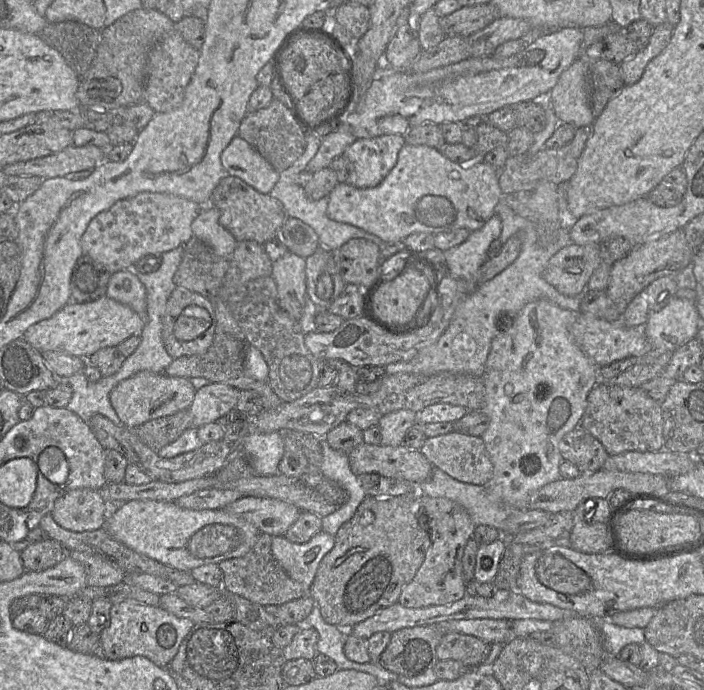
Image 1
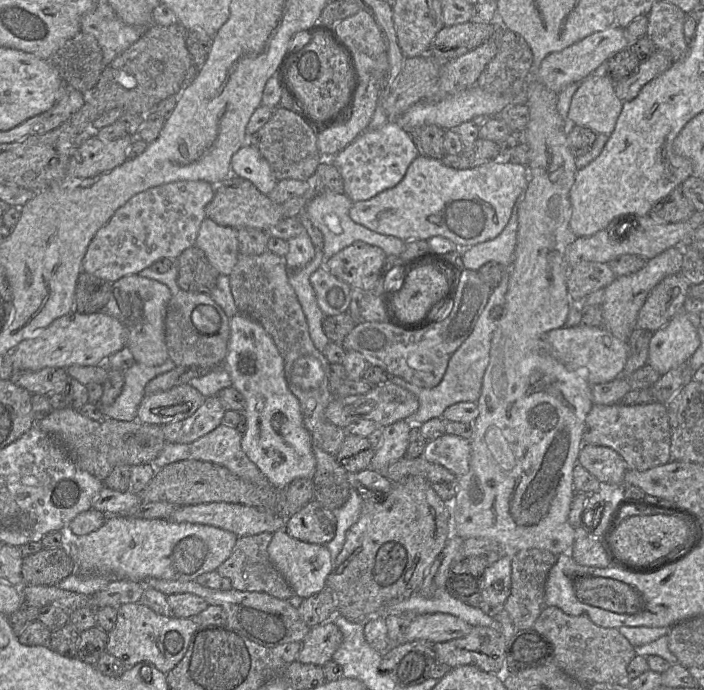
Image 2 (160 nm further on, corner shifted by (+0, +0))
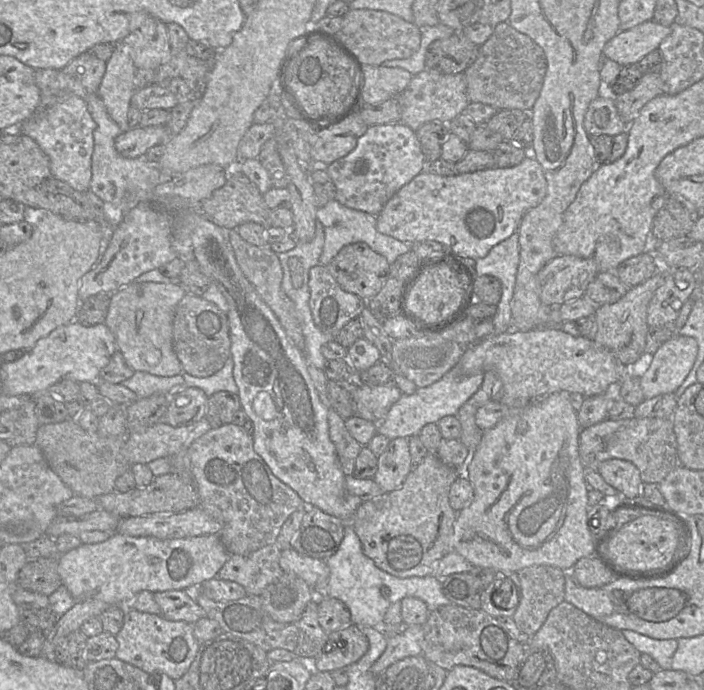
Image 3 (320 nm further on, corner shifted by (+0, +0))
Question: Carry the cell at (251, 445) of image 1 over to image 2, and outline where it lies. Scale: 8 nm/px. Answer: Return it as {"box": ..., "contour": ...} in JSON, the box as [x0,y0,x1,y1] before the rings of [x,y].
{"box":[224,313,316,489],"contour":[[[238,313],[230,318],[230,339],[224,361],[232,386],[245,399],[246,430],[241,447],[269,482],[285,489],[298,478],[312,479],[316,460],[311,435],[304,426],[297,397],[288,388],[284,361],[272,337],[250,317]]]}

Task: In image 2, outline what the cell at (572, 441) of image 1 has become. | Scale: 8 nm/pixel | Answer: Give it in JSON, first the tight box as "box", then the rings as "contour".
{"box":[578,444,628,486],"contour":[[[583,444],[578,463],[601,483],[609,486],[622,486],[624,475],[628,470],[625,460],[616,451],[606,446]]]}

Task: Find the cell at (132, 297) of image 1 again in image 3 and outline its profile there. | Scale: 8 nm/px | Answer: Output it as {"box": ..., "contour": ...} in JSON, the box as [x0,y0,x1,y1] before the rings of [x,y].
{"box":[105,282,185,377],"contour":[[[132,282],[110,294],[110,305],[105,324],[115,337],[117,350],[123,354],[127,364],[134,371],[162,377],[182,374],[182,365],[173,350],[173,320],[176,306],[185,294],[178,284],[154,282]]]}

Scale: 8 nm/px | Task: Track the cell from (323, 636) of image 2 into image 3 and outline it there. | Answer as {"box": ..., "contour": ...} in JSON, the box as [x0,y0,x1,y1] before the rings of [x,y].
{"box":[310,626,368,672],"contour":[[[349,626],[328,635],[322,653],[310,663],[312,670],[332,672],[357,662],[368,650],[368,638],[358,626]]]}

